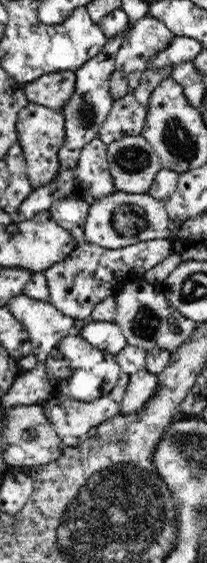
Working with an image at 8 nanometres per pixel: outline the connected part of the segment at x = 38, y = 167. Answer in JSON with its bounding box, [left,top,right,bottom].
[16,103,66,190]

